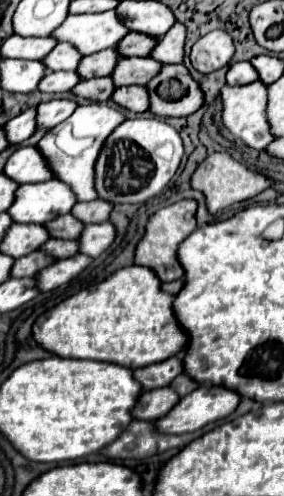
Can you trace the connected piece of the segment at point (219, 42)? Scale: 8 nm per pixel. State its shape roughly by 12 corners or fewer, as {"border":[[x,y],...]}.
{"border":[[224,30],[196,40],[190,62],[208,74],[226,66],[234,42]]}

